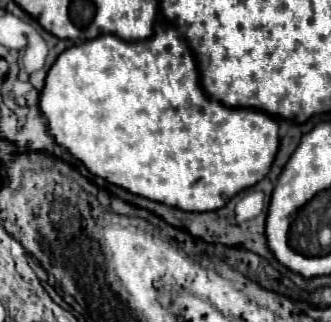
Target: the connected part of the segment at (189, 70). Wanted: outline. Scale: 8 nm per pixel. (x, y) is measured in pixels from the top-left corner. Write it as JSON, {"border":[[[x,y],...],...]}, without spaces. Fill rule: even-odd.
{"border":[[[158,26],[150,38],[140,40],[140,42],[124,42],[124,40],[118,40],[118,36],[100,34],[94,40],[86,40],[82,44],[76,44],[76,46],[64,50],[46,74],[44,88],[38,98],[38,106],[46,118],[48,134],[54,138],[54,142],[58,146],[62,146],[64,150],[68,150],[76,160],[80,160],[88,168],[90,174],[100,176],[106,182],[120,186],[130,194],[136,194],[136,196],[142,196],[142,198],[148,198],[154,202],[162,202],[166,206],[174,206],[174,208],[180,208],[186,212],[208,212],[208,210],[222,208],[234,194],[254,186],[258,180],[262,180],[268,174],[268,170],[274,162],[276,150],[278,150],[278,122],[272,116],[266,116],[264,112],[248,110],[248,108],[226,108],[224,104],[208,98],[202,92],[194,56],[190,52],[190,48],[186,48],[186,42],[170,26]]]}

